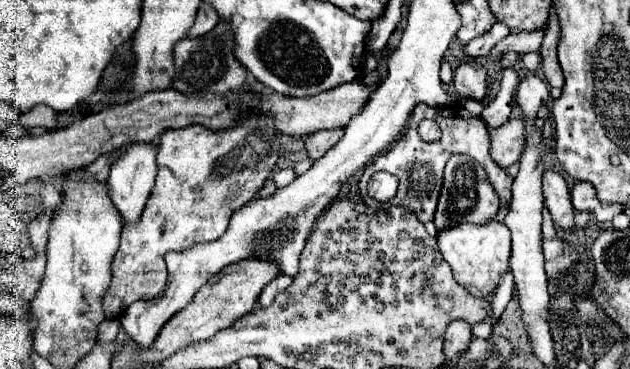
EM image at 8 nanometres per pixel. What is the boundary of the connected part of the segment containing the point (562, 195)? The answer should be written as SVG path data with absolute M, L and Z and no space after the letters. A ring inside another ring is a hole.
M545 172L545 176L543 176L543 196L545 196L545 206L551 212L553 224L561 230L571 232L575 228L575 220L573 220L573 204L569 200L567 182L559 174Z

